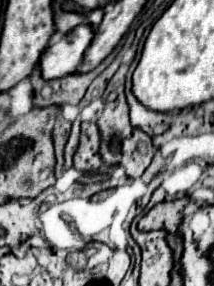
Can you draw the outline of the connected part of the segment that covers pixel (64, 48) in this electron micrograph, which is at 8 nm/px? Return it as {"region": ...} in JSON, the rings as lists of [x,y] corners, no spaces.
{"region":[[[82,23],[74,27],[70,33],[66,33],[62,39],[52,43],[40,59],[44,79],[58,79],[74,73],[80,67],[84,51],[92,43],[92,39],[94,29],[88,23]]]}

